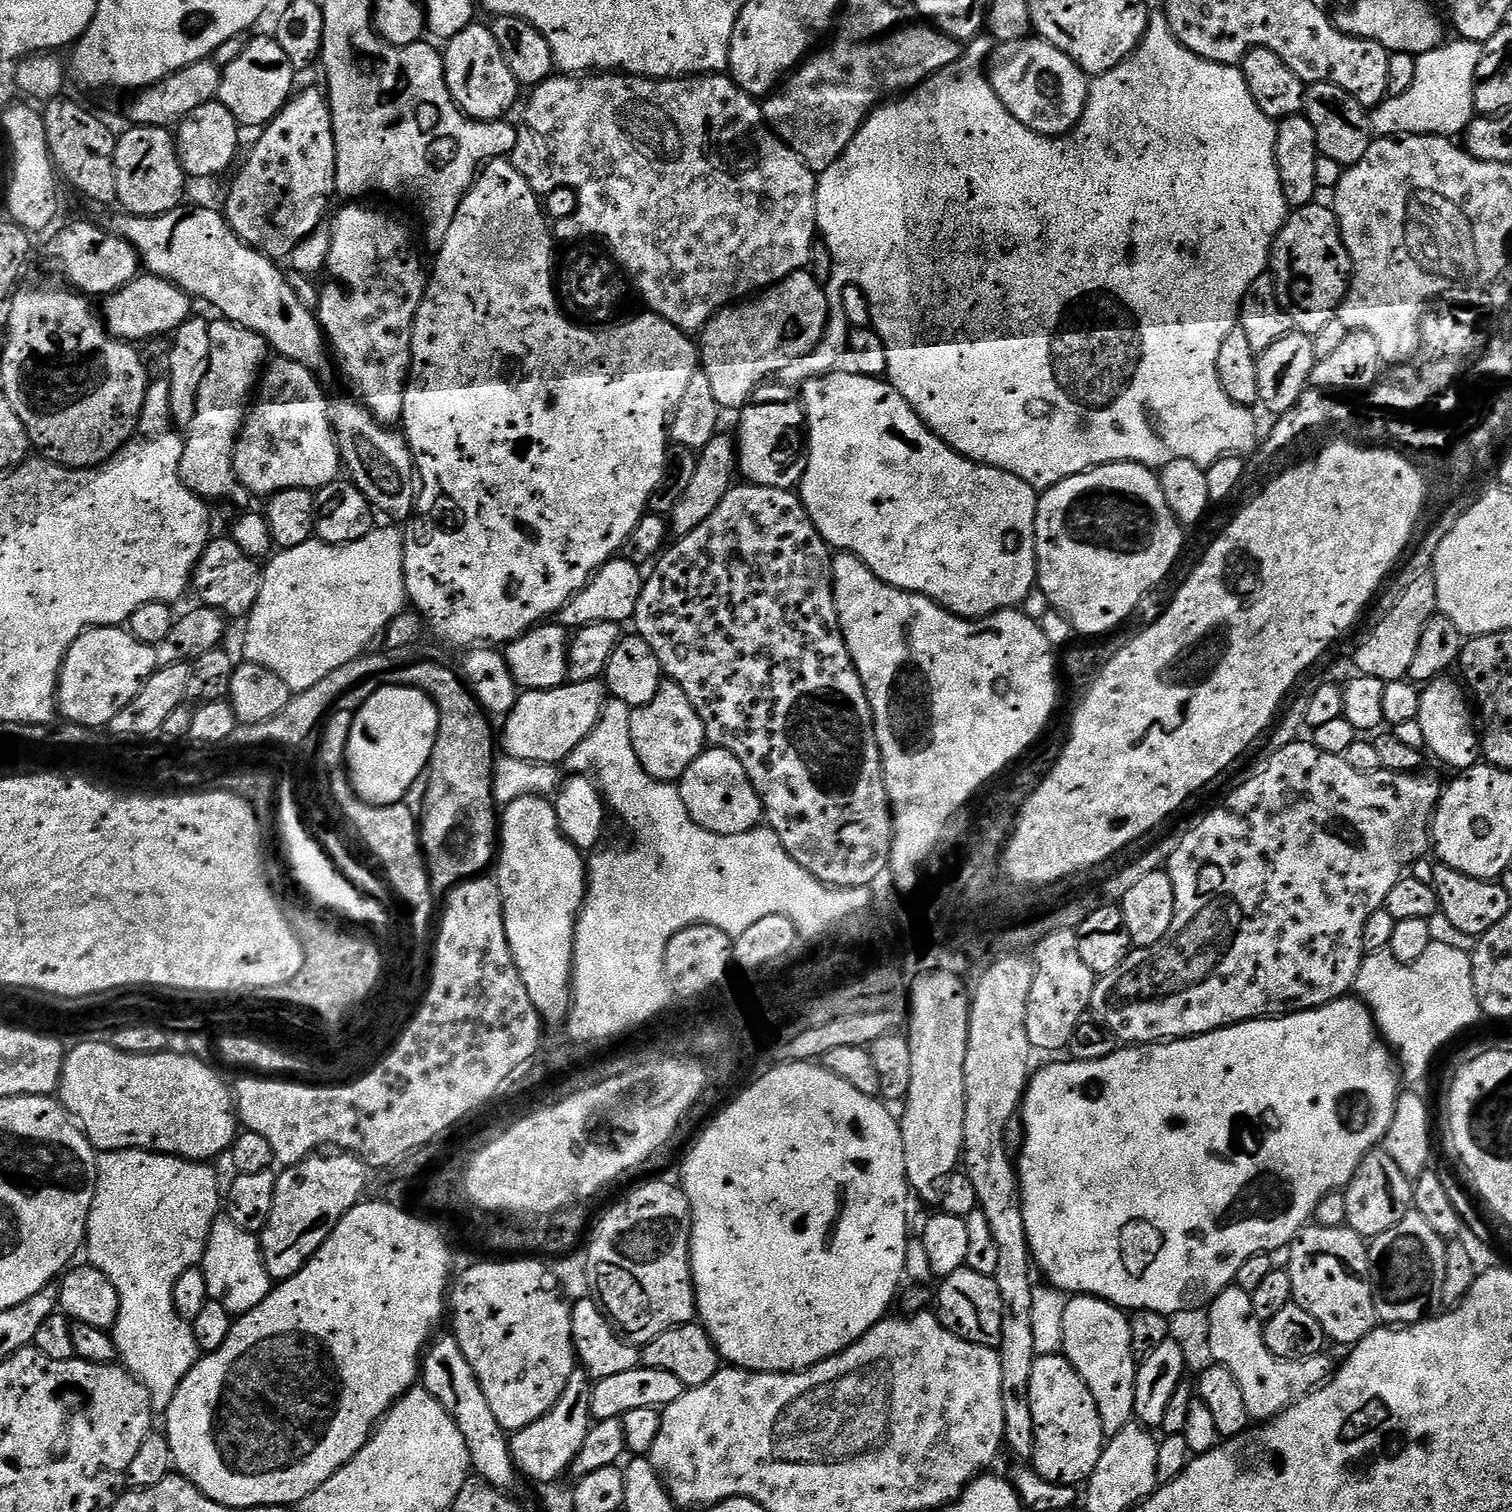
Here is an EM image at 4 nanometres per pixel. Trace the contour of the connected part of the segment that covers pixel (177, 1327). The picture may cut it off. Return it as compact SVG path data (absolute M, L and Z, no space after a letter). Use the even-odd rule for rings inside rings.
M123 1148L120 1152L100 1152L96 1157L96 1193L92 1209L88 1215L88 1234L86 1237L86 1253L88 1252L87 1263L91 1267L102 1270L110 1282L114 1282L114 1290L118 1290L120 1299L120 1313L116 1319L114 1335L116 1337L116 1355L119 1363L127 1368L136 1379L150 1390L150 1402L153 1413L167 1413L170 1402L174 1402L174 1394L178 1394L178 1386L186 1374L196 1365L202 1353L198 1342L192 1333L192 1325L183 1320L172 1301L172 1285L174 1283L174 1271L172 1272L172 1248L180 1248L184 1244L184 1216L208 1216L215 1218L222 1212L222 1184L216 1177L216 1172L207 1163L198 1160L184 1160L180 1156L163 1156L160 1152L142 1152L139 1148Z

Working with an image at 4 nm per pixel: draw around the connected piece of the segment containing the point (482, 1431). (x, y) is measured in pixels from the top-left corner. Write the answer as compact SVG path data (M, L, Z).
M437 1335L422 1357L422 1387L447 1415L454 1418L458 1430L462 1430L462 1438L466 1438L468 1447L471 1471L475 1475L477 1472L481 1481L496 1488L512 1490L516 1484L518 1469L512 1458L509 1433L505 1432L498 1418L494 1418L494 1410L490 1410L490 1402L486 1402L486 1394L482 1394L482 1386L474 1374L474 1366L470 1366L466 1354L462 1354L462 1346L458 1346L455 1335L447 1335Z

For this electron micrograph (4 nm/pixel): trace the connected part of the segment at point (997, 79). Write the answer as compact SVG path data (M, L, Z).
M1039 38L997 43L990 57L990 79L1002 106L1031 132L1043 136L1065 136L1082 118L1088 101L1090 77L1062 54L1058 46Z

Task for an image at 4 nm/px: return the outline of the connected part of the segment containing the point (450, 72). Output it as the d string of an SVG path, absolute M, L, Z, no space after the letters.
M487 23L468 24L466 30L454 34L443 45L442 55L446 86L450 86L454 102L467 116L474 120L503 120L509 115L507 112L515 106L522 86L510 74L510 66L506 66L506 58L502 58L502 50Z

